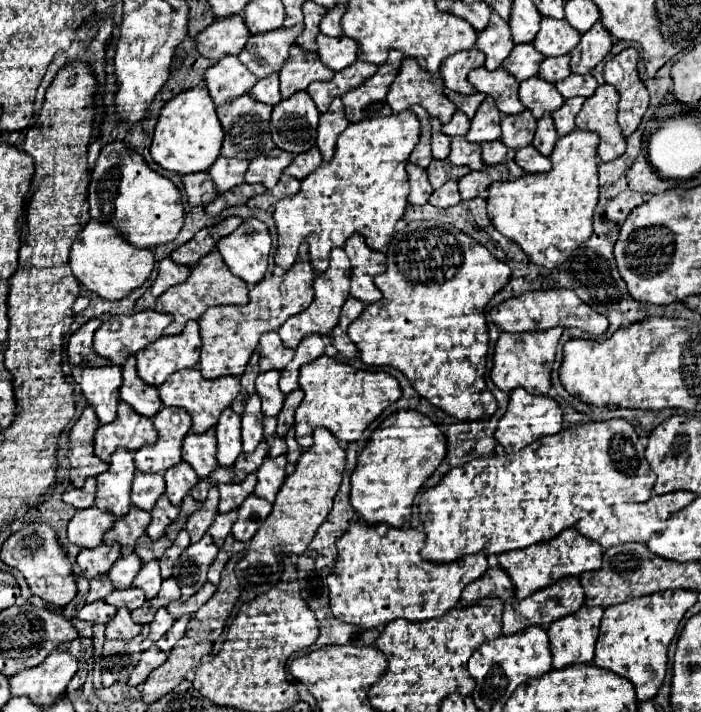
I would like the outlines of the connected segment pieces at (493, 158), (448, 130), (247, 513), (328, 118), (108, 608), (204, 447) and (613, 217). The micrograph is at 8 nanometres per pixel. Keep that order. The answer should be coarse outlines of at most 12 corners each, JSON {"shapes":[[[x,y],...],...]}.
{"shapes":[[[482,143],[486,165],[506,163],[512,177],[524,175],[504,143]],[[456,109],[442,127],[448,137],[466,135],[470,119]],[[248,495],[238,507],[232,535],[250,541],[270,511],[270,503]],[[342,107],[322,115],[316,145],[332,159],[336,137],[348,127]],[[88,603],[78,611],[78,619],[108,623],[116,607],[104,603]],[[214,431],[188,433],[182,459],[200,479],[218,467]],[[638,191],[608,201],[606,217],[618,225],[644,201]]]}

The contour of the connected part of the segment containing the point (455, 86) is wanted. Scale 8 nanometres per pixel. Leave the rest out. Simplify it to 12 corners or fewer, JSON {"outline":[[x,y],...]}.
{"outline":[[476,49],[458,51],[442,67],[444,85],[458,93],[474,93],[466,75],[484,65]]}

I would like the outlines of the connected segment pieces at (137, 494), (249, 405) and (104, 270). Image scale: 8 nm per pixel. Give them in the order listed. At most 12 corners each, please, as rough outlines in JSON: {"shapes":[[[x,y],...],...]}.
{"shapes":[[[136,471],[132,505],[150,511],[164,493],[162,475]],[[254,393],[242,413],[242,443],[252,453],[264,439],[260,397]],[[90,221],[68,265],[84,289],[122,299],[150,277],[154,253]]]}

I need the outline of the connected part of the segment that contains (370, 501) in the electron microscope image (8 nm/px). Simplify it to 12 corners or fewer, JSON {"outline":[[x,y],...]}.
{"outline":[[416,411],[372,431],[350,481],[366,523],[402,527],[444,457]]}

